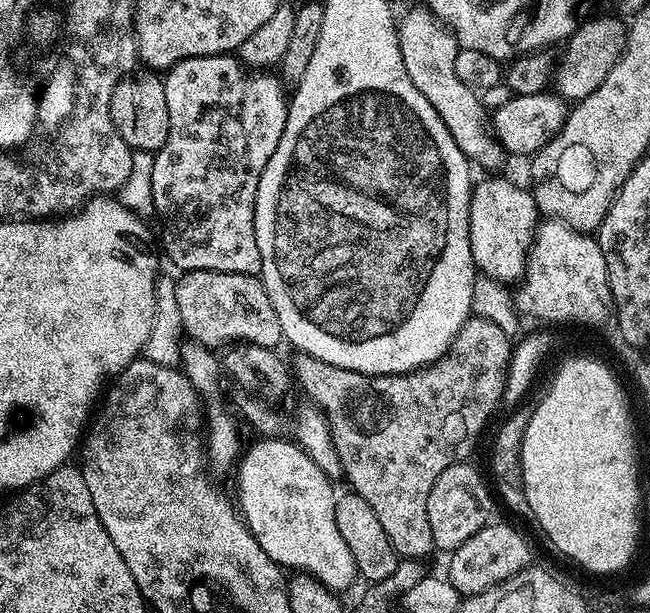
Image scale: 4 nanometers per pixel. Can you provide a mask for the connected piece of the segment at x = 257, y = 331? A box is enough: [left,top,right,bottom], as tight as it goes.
[175,270,281,350]

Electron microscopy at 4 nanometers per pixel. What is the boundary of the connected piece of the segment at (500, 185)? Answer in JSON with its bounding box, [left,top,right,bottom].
[468,174,538,286]

